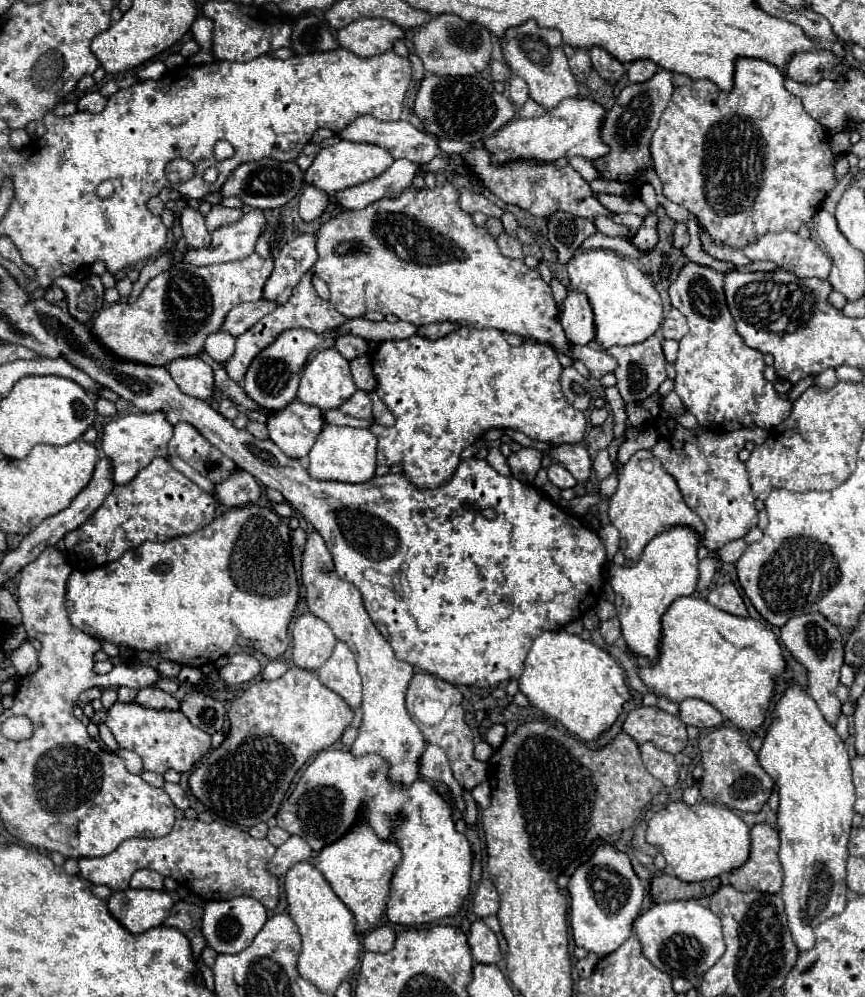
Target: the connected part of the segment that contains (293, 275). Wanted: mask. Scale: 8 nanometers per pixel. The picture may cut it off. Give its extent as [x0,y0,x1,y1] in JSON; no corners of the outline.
[265,235,315,305]

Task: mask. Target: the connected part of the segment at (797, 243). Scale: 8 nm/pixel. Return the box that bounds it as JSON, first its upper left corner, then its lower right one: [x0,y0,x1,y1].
[741,231,831,279]

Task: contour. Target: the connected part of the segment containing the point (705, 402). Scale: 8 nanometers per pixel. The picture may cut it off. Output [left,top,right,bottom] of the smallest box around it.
[669,263,791,433]

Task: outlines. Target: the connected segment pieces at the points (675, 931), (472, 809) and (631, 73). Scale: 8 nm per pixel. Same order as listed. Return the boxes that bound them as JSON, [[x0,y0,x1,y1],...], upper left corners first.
[[633,899,725,981],[463,789,477,823],[627,59,657,83]]

